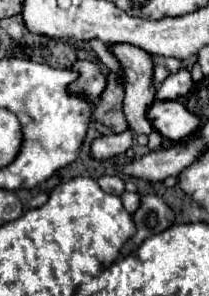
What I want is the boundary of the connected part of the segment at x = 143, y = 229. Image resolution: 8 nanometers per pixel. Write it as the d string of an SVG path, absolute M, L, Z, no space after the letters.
M143 195L141 207L133 213L133 221L137 225L137 239L143 241L149 235L161 233L173 225L173 211L163 203L157 195Z

